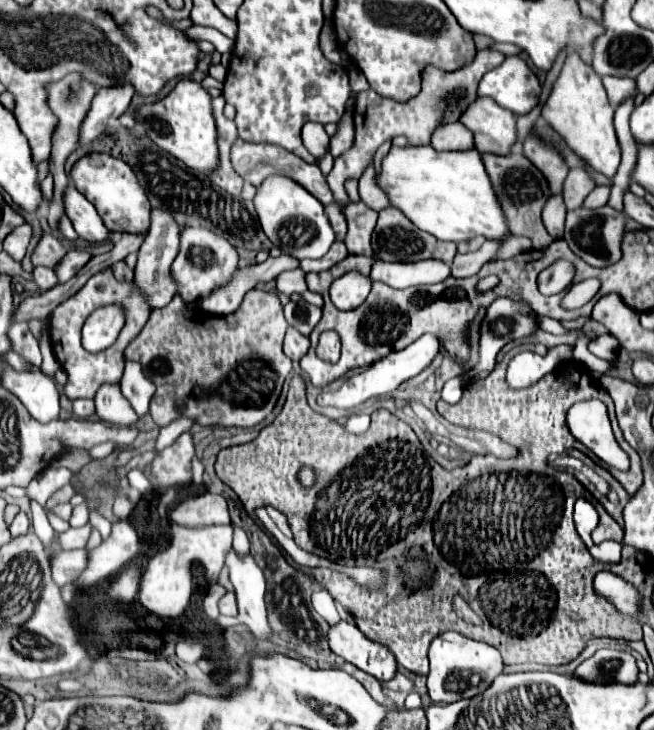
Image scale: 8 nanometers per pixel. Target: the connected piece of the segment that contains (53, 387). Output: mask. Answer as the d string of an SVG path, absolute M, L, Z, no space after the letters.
M3 365L1 385L11 391L27 407L37 421L51 421L59 417L59 389L57 383L41 371L27 373Z

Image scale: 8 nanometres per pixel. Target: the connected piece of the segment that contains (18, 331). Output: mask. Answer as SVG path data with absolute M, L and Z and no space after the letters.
M15 323L13 329L9 329L9 341L11 343L11 351L15 351L17 355L21 355L23 359L27 359L33 365L41 365L41 351L39 351L39 343L33 337L33 333L29 331L27 323Z

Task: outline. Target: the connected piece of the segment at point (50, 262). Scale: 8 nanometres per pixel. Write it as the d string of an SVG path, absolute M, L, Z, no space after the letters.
M45 235L39 241L37 249L33 251L31 261L33 261L33 265L45 265L45 267L55 269L61 263L61 259L65 257L65 253L67 253L67 249L53 235Z

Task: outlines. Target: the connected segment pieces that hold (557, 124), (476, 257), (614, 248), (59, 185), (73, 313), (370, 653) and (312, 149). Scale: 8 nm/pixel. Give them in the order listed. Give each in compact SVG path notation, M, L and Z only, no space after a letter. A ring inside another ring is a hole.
M575 51L567 53L561 73L555 79L551 93L541 109L541 117L561 137L565 137L567 145L579 157L583 157L593 169L605 173L607 177L615 175L621 161L621 149L613 129L613 107L607 101L607 93L605 87L601 85L601 77Z
M507 235L503 239L497 239L497 241L485 241L481 249L473 251L473 253L457 253L455 259L453 259L453 265L451 265L451 275L453 277L471 277L471 275L477 275L479 269L493 257L497 257L497 251L499 247L505 243Z
M609 205L599 207L599 209L579 207L573 211L567 211L563 239L567 241L569 249L575 255L579 255L585 263L589 263L593 267L607 267L607 265L613 265L621 259L619 247L621 247L623 231L625 231L625 221L627 221L625 213L619 213L619 211L611 209Z
M69 73L61 81L55 81L55 83L45 85L45 91L47 91L47 105L49 105L49 109L57 117L57 125L55 125L55 131L53 131L53 143L51 143L53 147L51 147L51 157L49 157L49 173L55 179L55 197L53 197L53 203L49 207L47 221L49 221L51 229L55 231L55 237L61 241L63 235L57 229L57 221L63 215L63 191L65 191L65 187L69 183L69 177L65 175L63 165L65 165L65 159L69 157L69 153L79 143L79 127L81 127L81 123L83 123L83 119L85 119L85 115L87 115L87 111L91 107L91 101L93 101L97 89L93 87L93 83L85 81L81 73Z
M105 269L97 275L93 275L81 287L79 293L75 293L67 301L63 301L57 309L53 309L53 313L49 317L49 341L51 341L51 347L53 347L53 353L55 353L57 361L61 363L61 367L65 369L65 373L69 377L69 381L65 385L65 395L69 399L79 399L79 397L93 399L97 389L103 383L119 383L121 381L121 373L123 373L123 365L125 365L125 359L123 359L125 345L129 345L139 335L139 331L143 329L143 325L149 319L149 313L151 313L151 309L145 305L145 299L137 291L133 291L133 285L127 283L127 281L117 281L113 277L111 269ZM111 303L121 303L125 307L127 323L125 323L123 331L119 333L117 341L111 347L107 347L99 353L89 353L81 345L81 327L83 327L85 319L95 309L111 305Z
M339 621L333 625L329 629L329 647L333 653L379 681L389 681L397 671L393 653L387 647L369 641L353 623Z
M307 123L303 127L303 145L307 151L319 161L323 155L329 153L329 135L325 133L323 125L319 123Z

